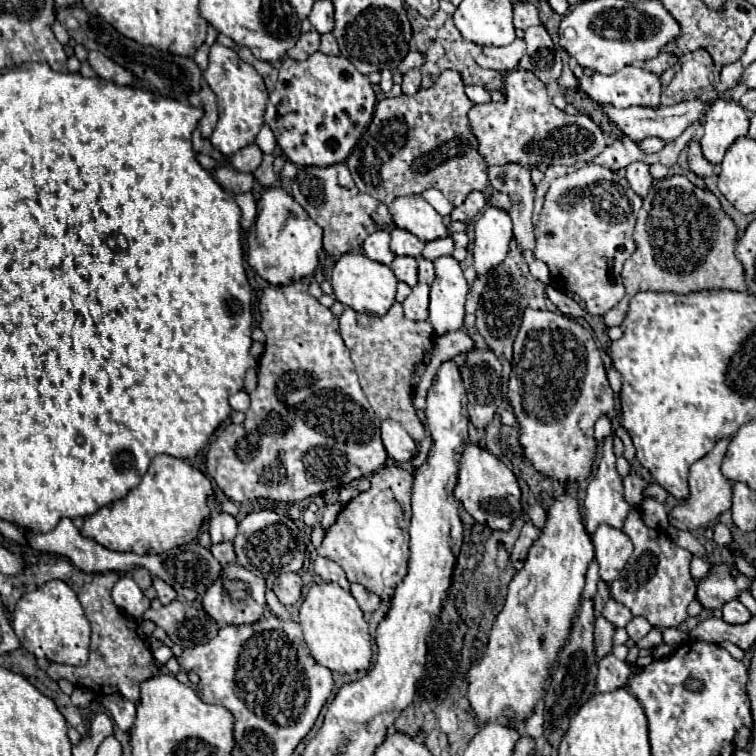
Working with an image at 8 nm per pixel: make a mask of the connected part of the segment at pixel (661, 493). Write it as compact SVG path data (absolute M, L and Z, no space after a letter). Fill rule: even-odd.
M651 483L651 485L645 487L643 497L647 497L647 499L655 499L655 501L659 501L659 503L665 503L665 501L667 501L667 491L665 491L661 485Z

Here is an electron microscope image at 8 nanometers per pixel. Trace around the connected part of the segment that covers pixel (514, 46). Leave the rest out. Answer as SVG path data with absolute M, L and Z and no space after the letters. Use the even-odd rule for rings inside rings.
M515 39L507 47L485 47L483 53L477 57L477 65L483 69L507 73L519 67L519 61L523 55L525 55L525 41Z

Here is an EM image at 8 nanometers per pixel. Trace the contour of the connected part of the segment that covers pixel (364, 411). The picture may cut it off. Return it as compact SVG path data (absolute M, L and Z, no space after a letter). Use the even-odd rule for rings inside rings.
M297 281L291 285L271 285L267 289L263 289L263 295L259 299L259 311L261 311L261 329L267 337L265 341L265 351L259 359L259 383L257 389L251 393L251 407L247 409L247 417L241 425L233 425L229 423L227 427L223 427L223 431L215 437L215 441L209 445L209 453L207 453L207 471L209 477L215 479L215 483L219 485L219 489L235 503L245 503L251 499L271 499L271 501L283 501L283 503L295 503L295 501L303 501L311 495L323 493L325 489L337 489L341 485L347 485L359 477L371 475L377 469L381 469L387 461L387 451L381 443L381 421L377 419L377 415L373 413L359 381L357 381L357 371L355 365L349 357L349 351L341 339L339 333L339 319L331 313L331 309L323 307L315 297L309 295L307 285Z

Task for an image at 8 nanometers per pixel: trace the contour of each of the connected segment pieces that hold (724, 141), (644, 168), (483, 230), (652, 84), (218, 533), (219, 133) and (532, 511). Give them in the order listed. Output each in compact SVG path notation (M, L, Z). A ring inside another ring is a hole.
M717 99L707 111L705 137L701 139L705 159L713 165L719 165L729 145L737 137L747 135L747 129L749 129L749 117L745 109L735 101Z
M631 163L627 167L627 181L631 185L631 189L643 199L651 187L651 175L649 175L649 165L647 163Z
M489 205L485 213L475 223L475 247L473 265L479 275L497 267L509 251L509 241L513 237L511 217L505 209Z
M629 65L613 75L601 75L601 73L593 73L591 77L581 77L579 81L579 89L583 93L587 93L591 99L597 99L601 103L613 103L615 107L659 107L659 99L661 99L661 77L647 71L643 65Z
M213 513L209 521L209 535L211 543L223 543L223 541L233 541L237 535L237 521L229 513Z
M219 43L211 45L209 65L203 71L203 79L207 81L211 91L217 95L217 107L219 107L219 123L211 135L211 145L223 155L233 155L239 149L253 143L257 137L257 131L263 125L263 115L267 107L265 83L261 75L255 71L255 67L249 67L245 61L237 57L233 49L223 47Z
M531 505L529 511L527 511L527 517L537 529L543 529L543 525L545 525L545 509L541 505Z

